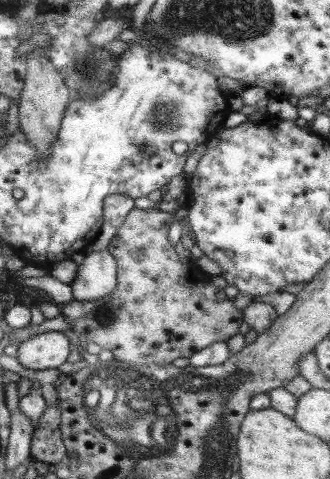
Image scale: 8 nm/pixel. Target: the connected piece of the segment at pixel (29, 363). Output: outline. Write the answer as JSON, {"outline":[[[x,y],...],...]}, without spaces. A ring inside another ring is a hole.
{"outline":[[[44,332],[20,342],[16,360],[22,368],[33,371],[56,369],[66,362],[73,342],[61,332]]]}

